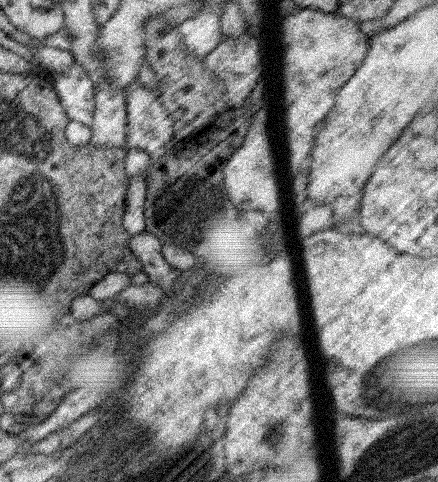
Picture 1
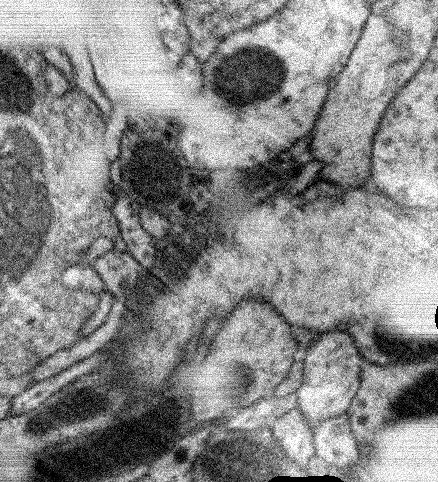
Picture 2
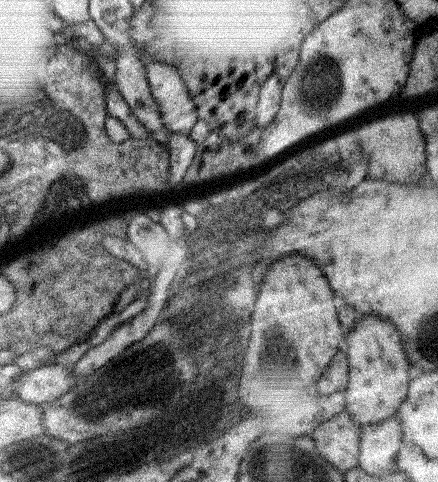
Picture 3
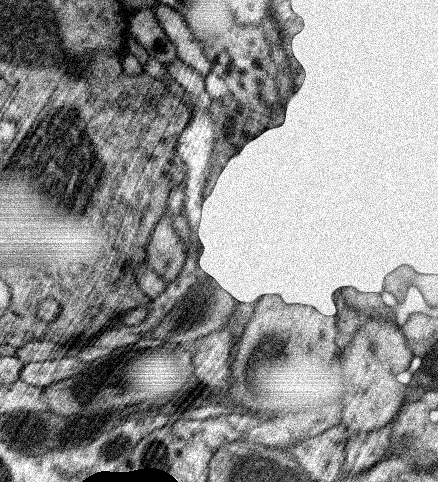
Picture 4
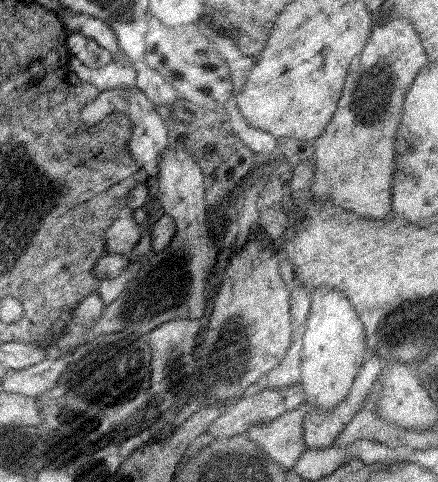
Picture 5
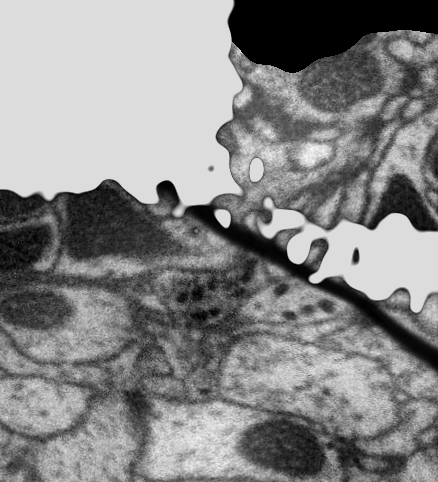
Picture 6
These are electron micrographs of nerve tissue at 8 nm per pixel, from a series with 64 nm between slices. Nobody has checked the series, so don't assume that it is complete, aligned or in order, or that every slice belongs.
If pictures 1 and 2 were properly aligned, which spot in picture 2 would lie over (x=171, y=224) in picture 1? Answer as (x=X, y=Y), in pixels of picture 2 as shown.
(x=144, y=187)

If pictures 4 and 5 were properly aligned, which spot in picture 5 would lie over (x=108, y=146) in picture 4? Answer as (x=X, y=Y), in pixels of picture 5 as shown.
(x=57, y=168)

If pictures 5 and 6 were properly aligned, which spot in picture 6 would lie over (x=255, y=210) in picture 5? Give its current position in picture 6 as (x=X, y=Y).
(x=143, y=331)

